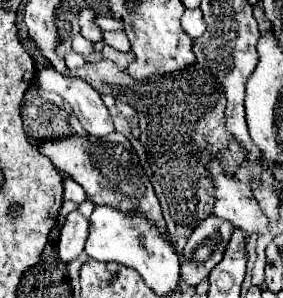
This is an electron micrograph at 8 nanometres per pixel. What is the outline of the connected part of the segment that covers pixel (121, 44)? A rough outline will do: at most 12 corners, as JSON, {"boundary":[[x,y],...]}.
{"boundary":[[122,31],[104,33],[104,43],[118,51],[130,51],[128,37]]}

